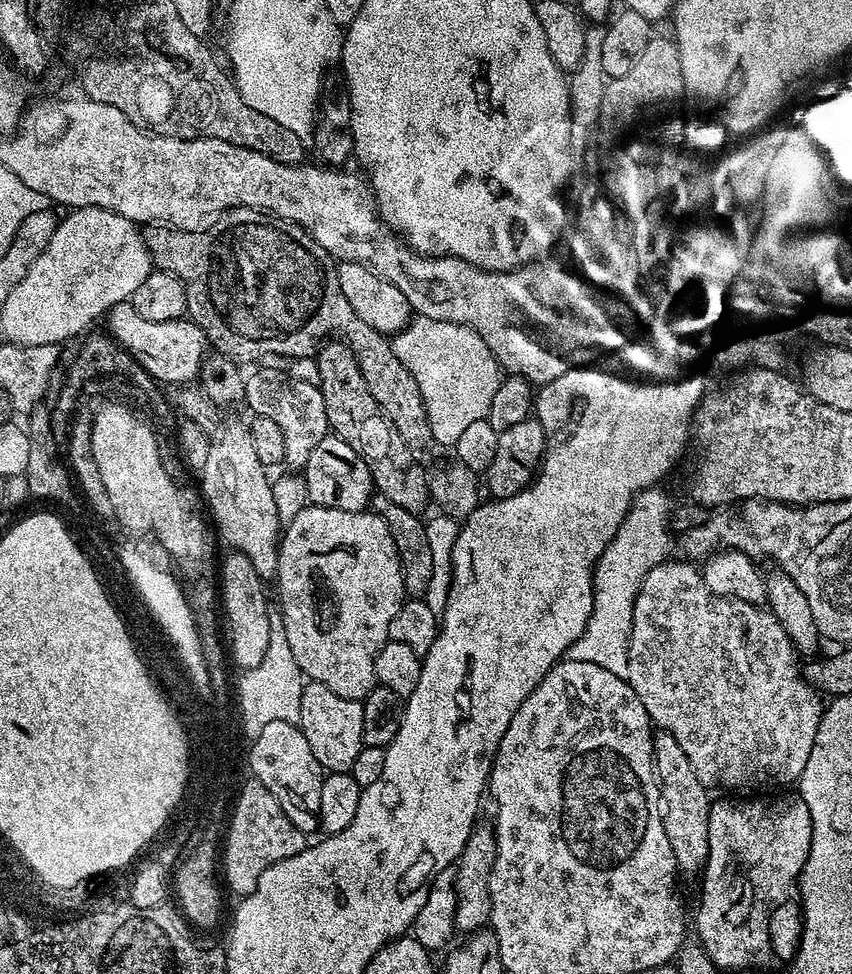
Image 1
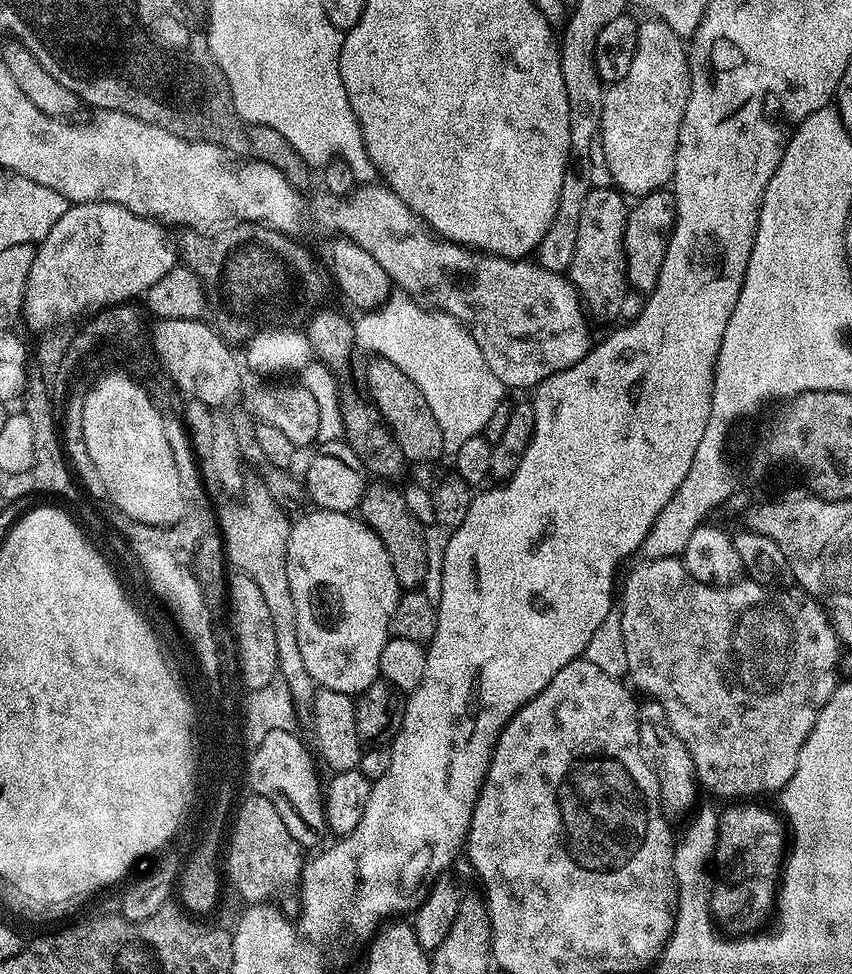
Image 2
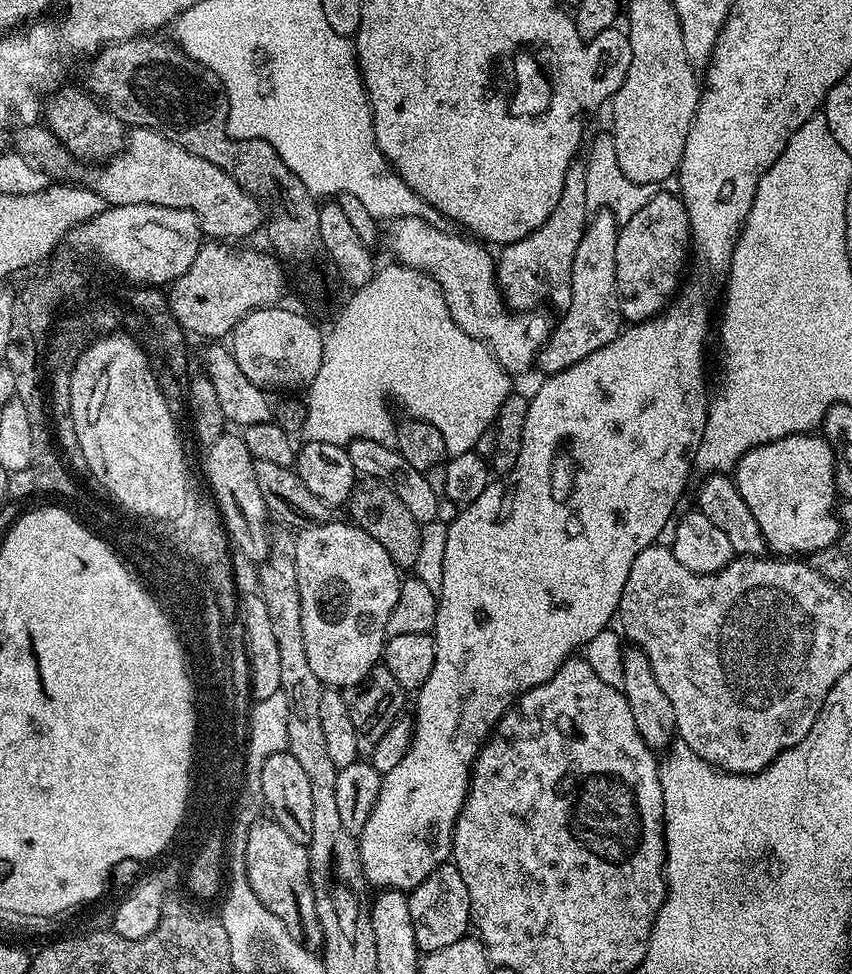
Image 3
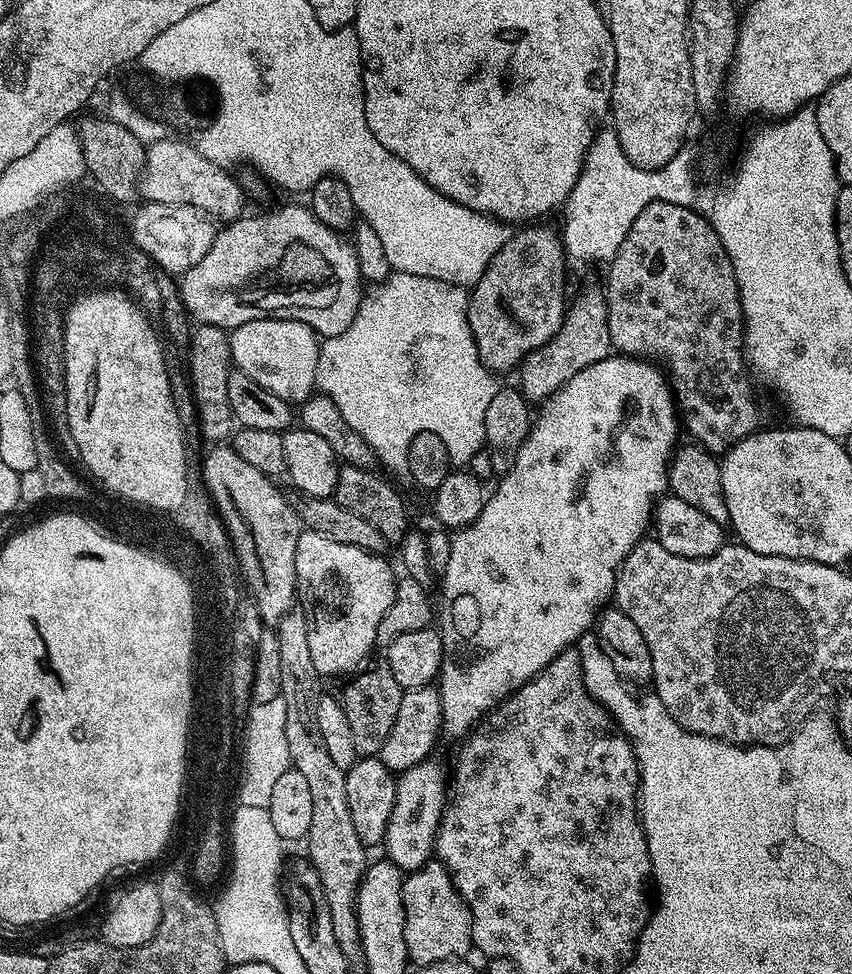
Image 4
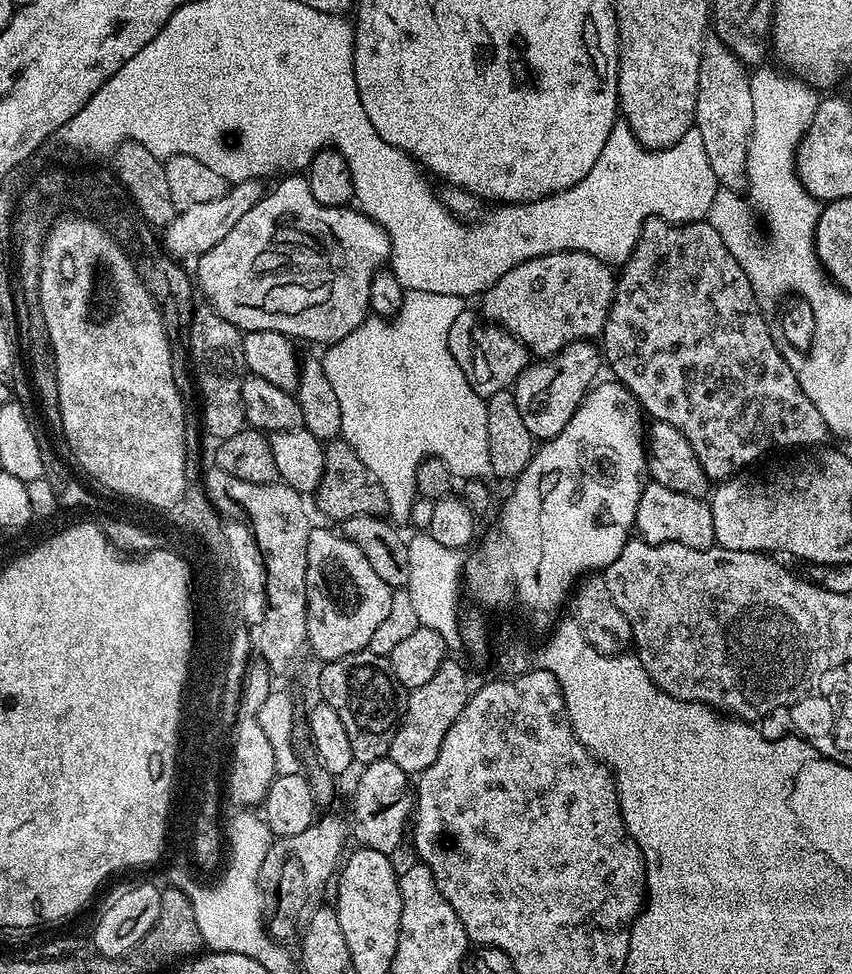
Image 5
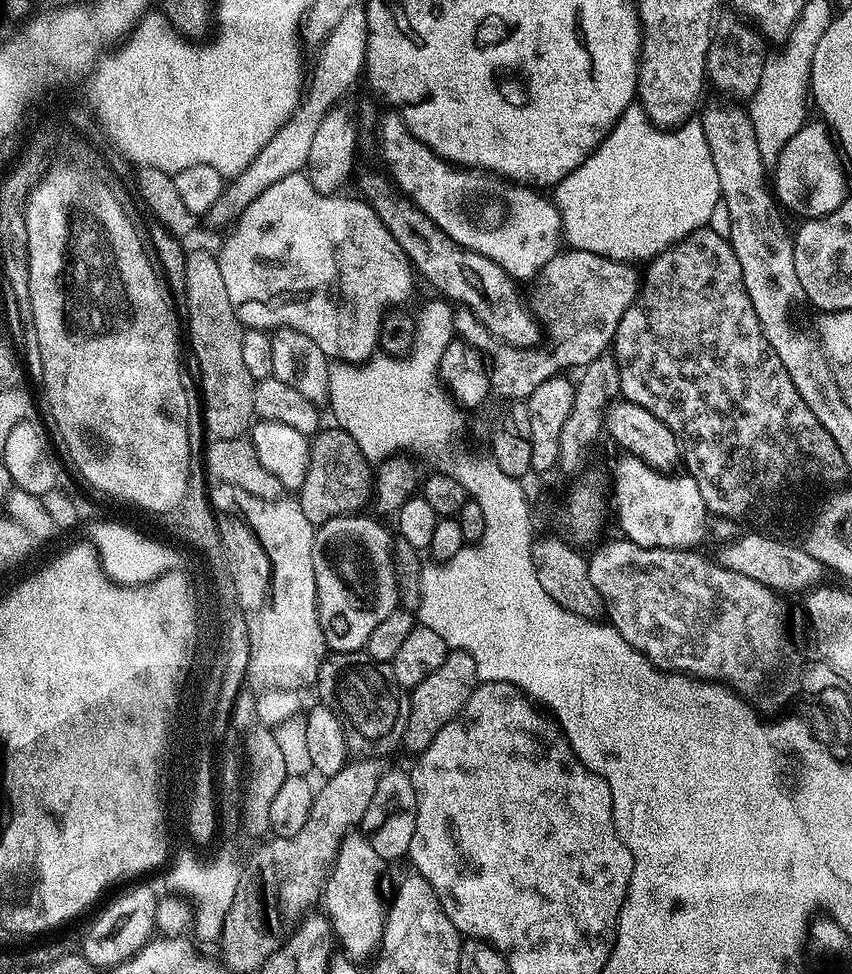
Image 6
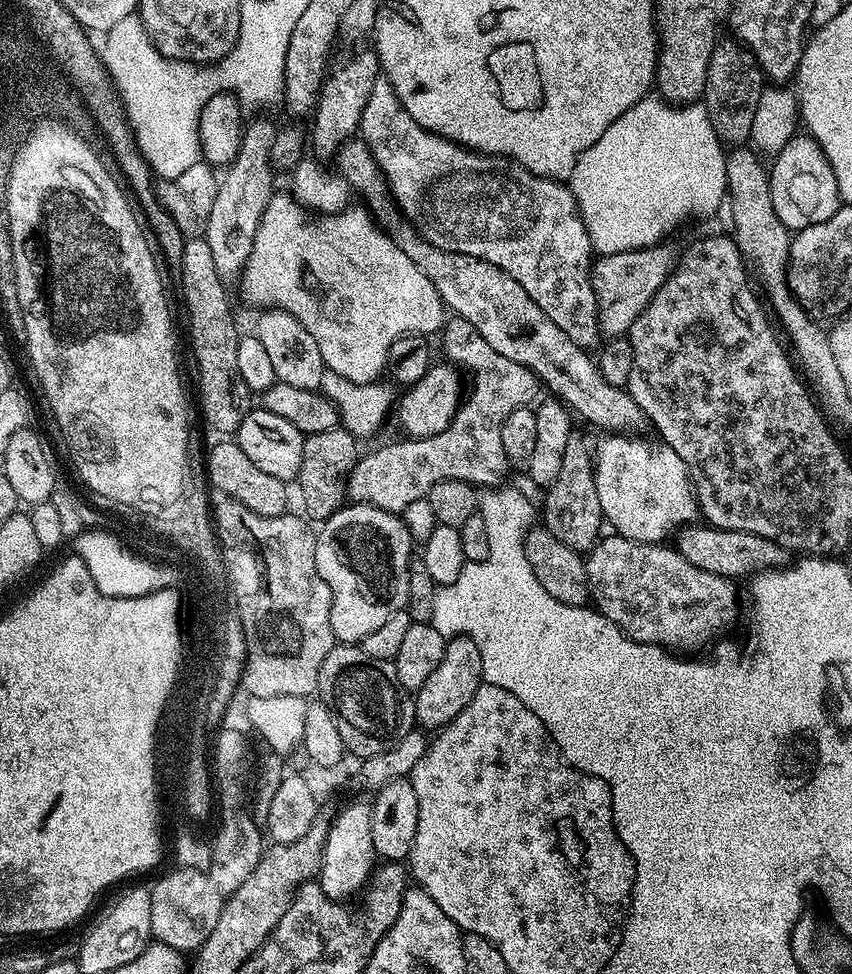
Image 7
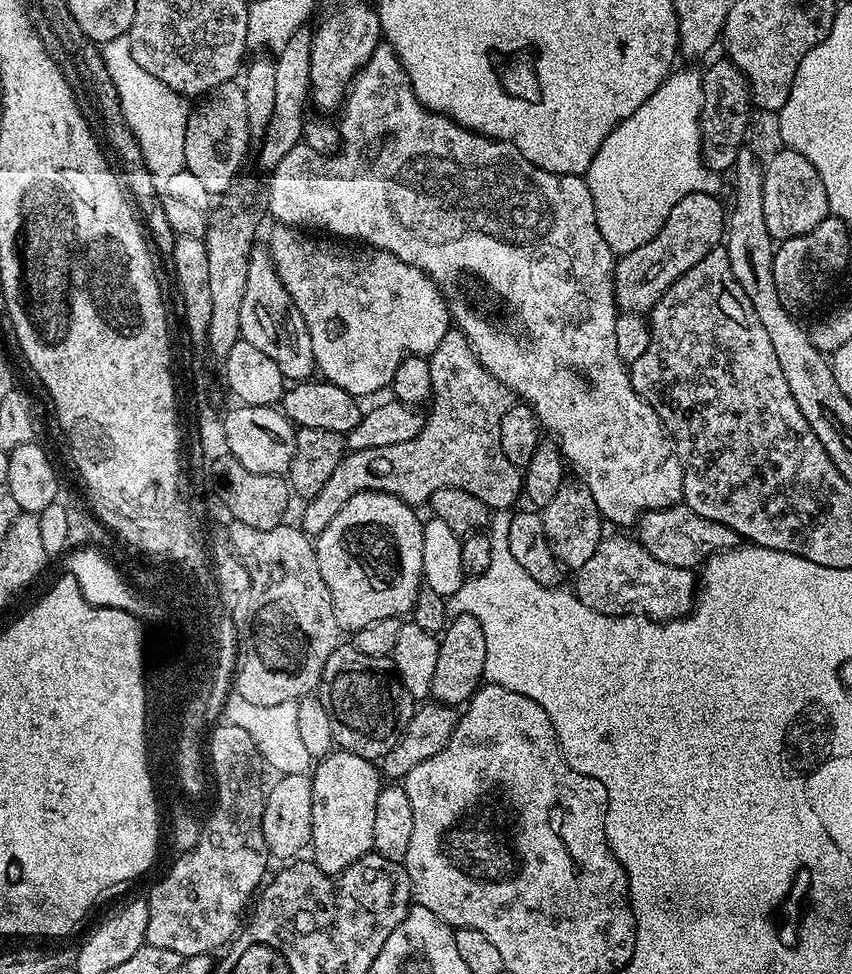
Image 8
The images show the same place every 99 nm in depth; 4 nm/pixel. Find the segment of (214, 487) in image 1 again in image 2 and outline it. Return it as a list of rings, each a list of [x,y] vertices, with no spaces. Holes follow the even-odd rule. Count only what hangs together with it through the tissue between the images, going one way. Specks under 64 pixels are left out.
[[[263,483],[245,487],[241,504],[232,504],[218,516],[226,560],[235,571],[254,578],[266,606],[270,610],[270,622],[274,622],[274,643],[278,646],[278,674],[290,690],[297,713],[312,711],[312,699],[316,697],[316,680],[310,678],[302,650],[298,650],[298,610],[294,610],[294,594],[290,594],[290,578],[286,578],[286,546],[292,524],[283,512],[281,501],[275,500],[264,489]]]

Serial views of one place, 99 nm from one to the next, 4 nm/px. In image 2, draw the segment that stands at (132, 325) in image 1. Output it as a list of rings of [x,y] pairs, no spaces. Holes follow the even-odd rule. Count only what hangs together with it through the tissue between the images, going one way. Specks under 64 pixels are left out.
[[[156,320],[152,328],[152,348],[159,367],[168,373],[173,384],[185,397],[207,404],[209,408],[219,409],[219,404],[224,404],[240,388],[240,368],[232,357],[233,349],[229,347],[223,336],[216,331],[211,323],[204,324],[199,320]]]

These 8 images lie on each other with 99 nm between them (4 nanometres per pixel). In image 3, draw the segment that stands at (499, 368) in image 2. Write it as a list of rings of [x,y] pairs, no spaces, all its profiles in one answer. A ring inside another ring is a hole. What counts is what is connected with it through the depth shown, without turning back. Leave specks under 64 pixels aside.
[[[401,216],[393,223],[396,225],[388,232],[388,248],[400,259],[397,261],[403,267],[412,268],[428,276],[440,288],[440,293],[444,295],[444,301],[450,310],[450,318],[454,318],[454,322],[462,331],[470,334],[470,338],[486,345],[505,372],[515,374],[519,368],[526,367],[528,363],[532,364],[537,359],[536,332],[528,328],[526,321],[520,320],[519,311],[506,307],[505,297],[496,279],[496,260],[493,253],[491,256],[487,252],[489,249],[475,239],[462,240],[458,236],[434,228],[426,221],[424,216]]]

